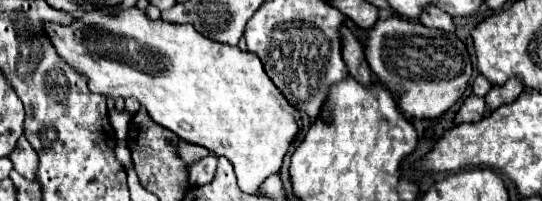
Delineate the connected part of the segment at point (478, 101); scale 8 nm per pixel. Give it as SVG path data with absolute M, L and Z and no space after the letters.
M468 96L460 110L454 116L454 124L464 124L464 122L478 122L486 114L486 102L484 98L478 96Z

